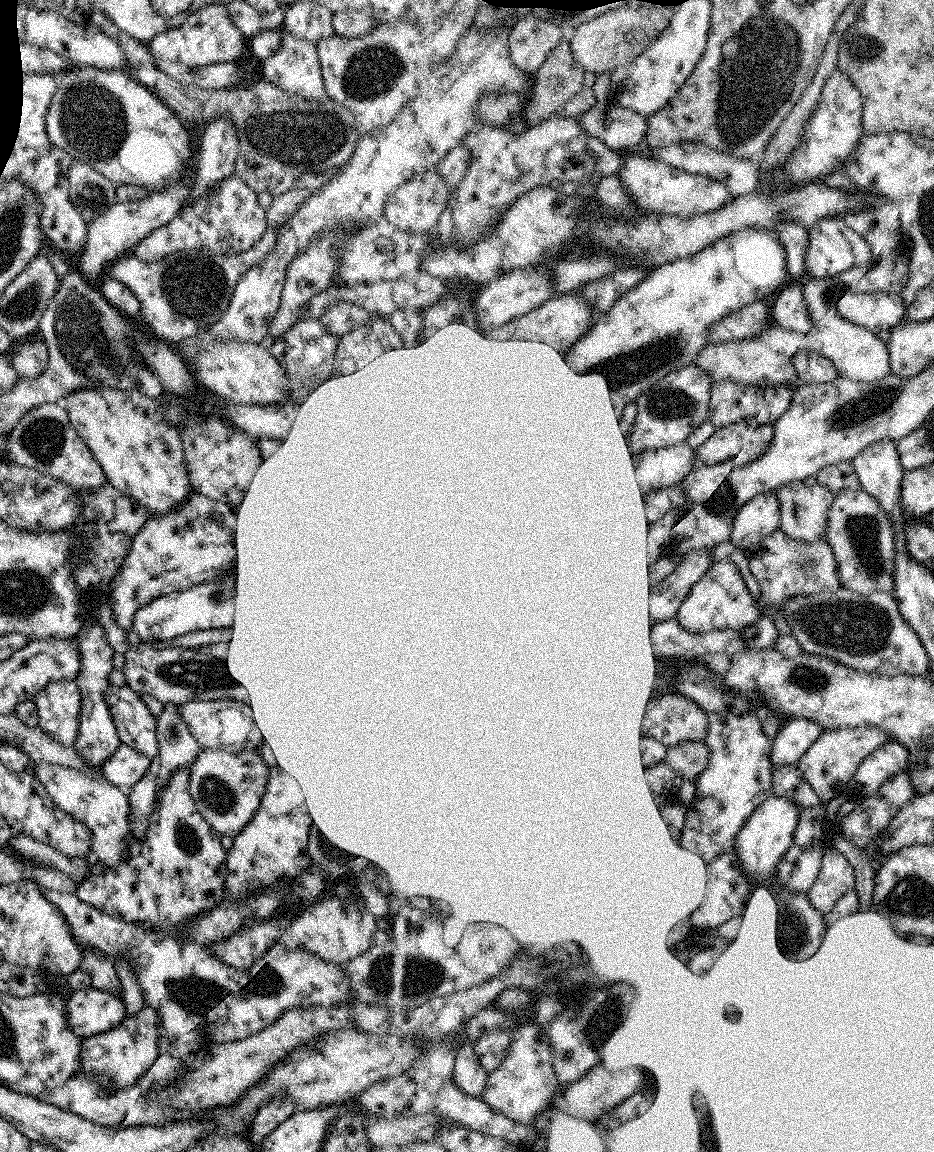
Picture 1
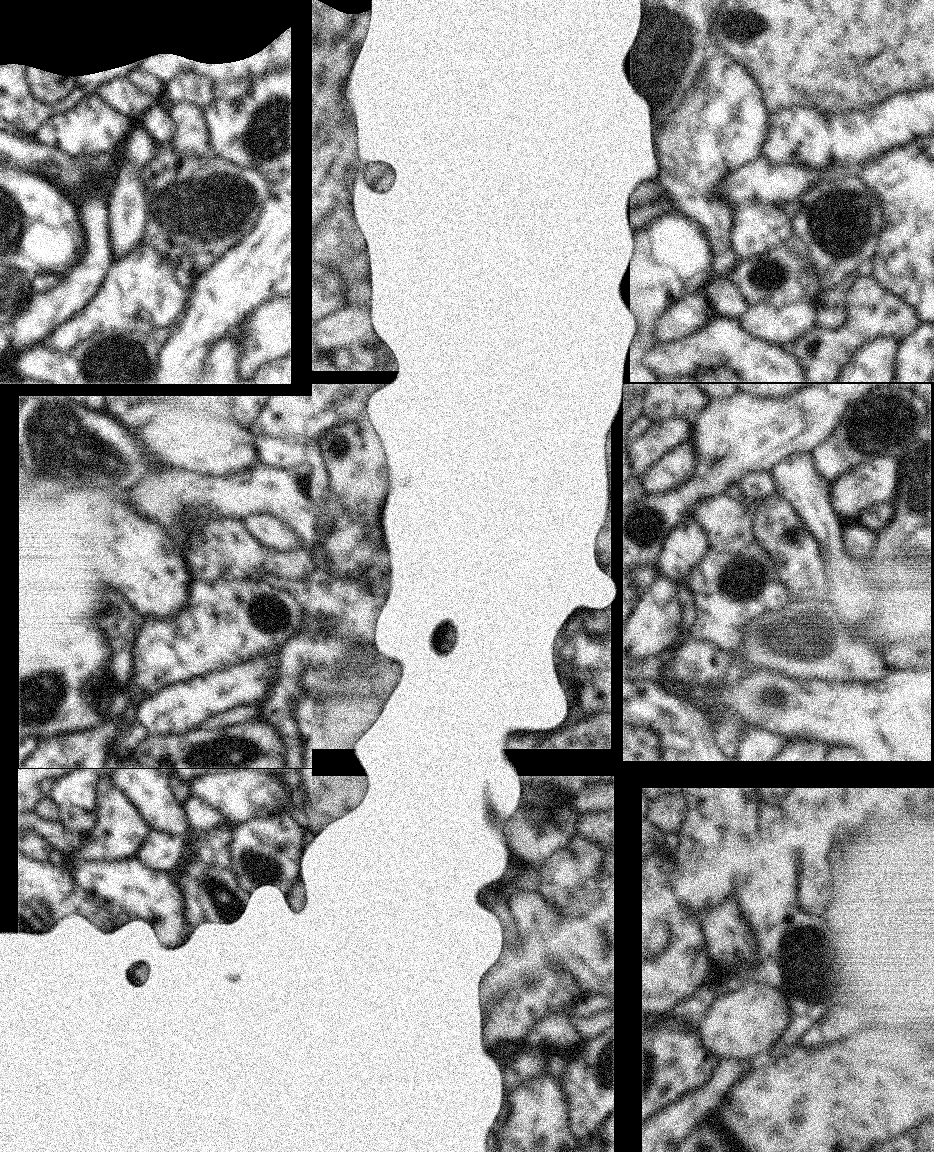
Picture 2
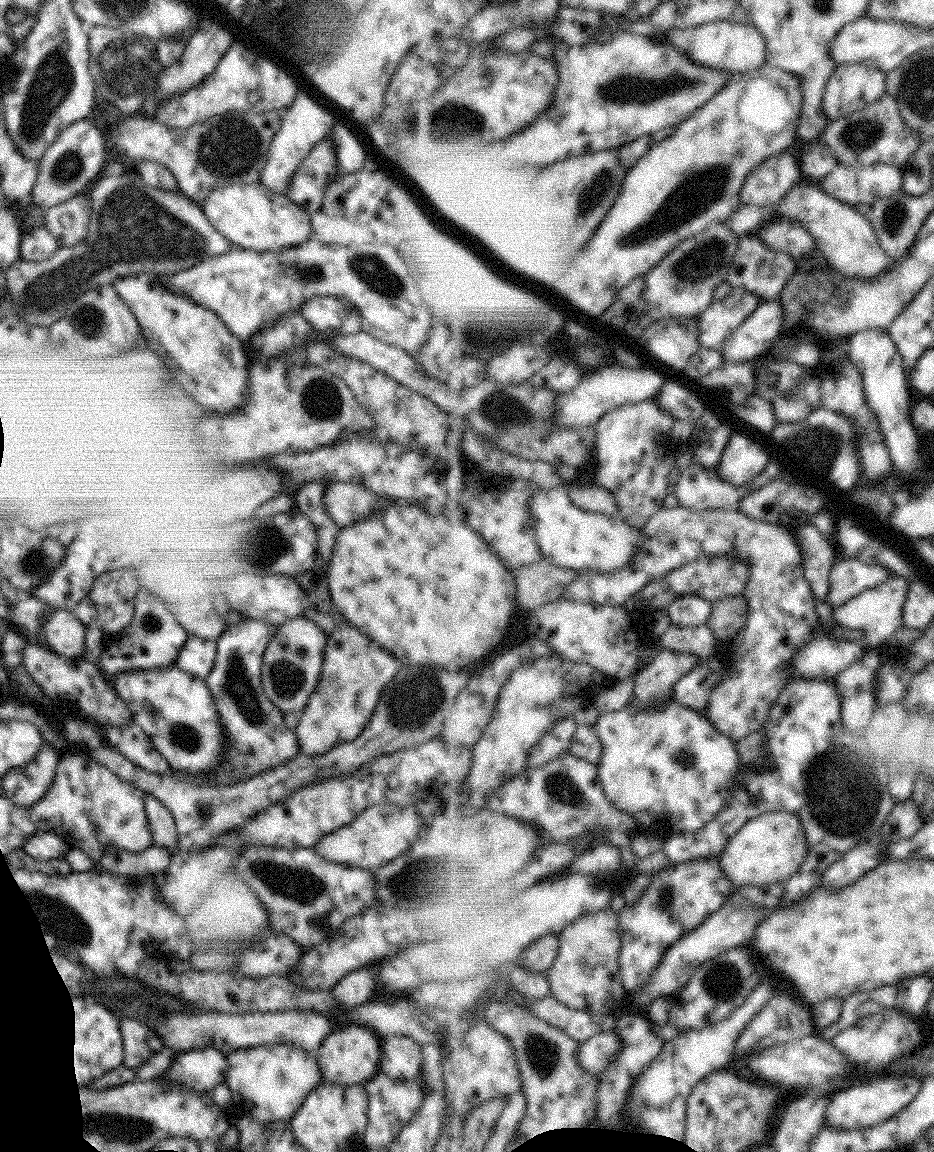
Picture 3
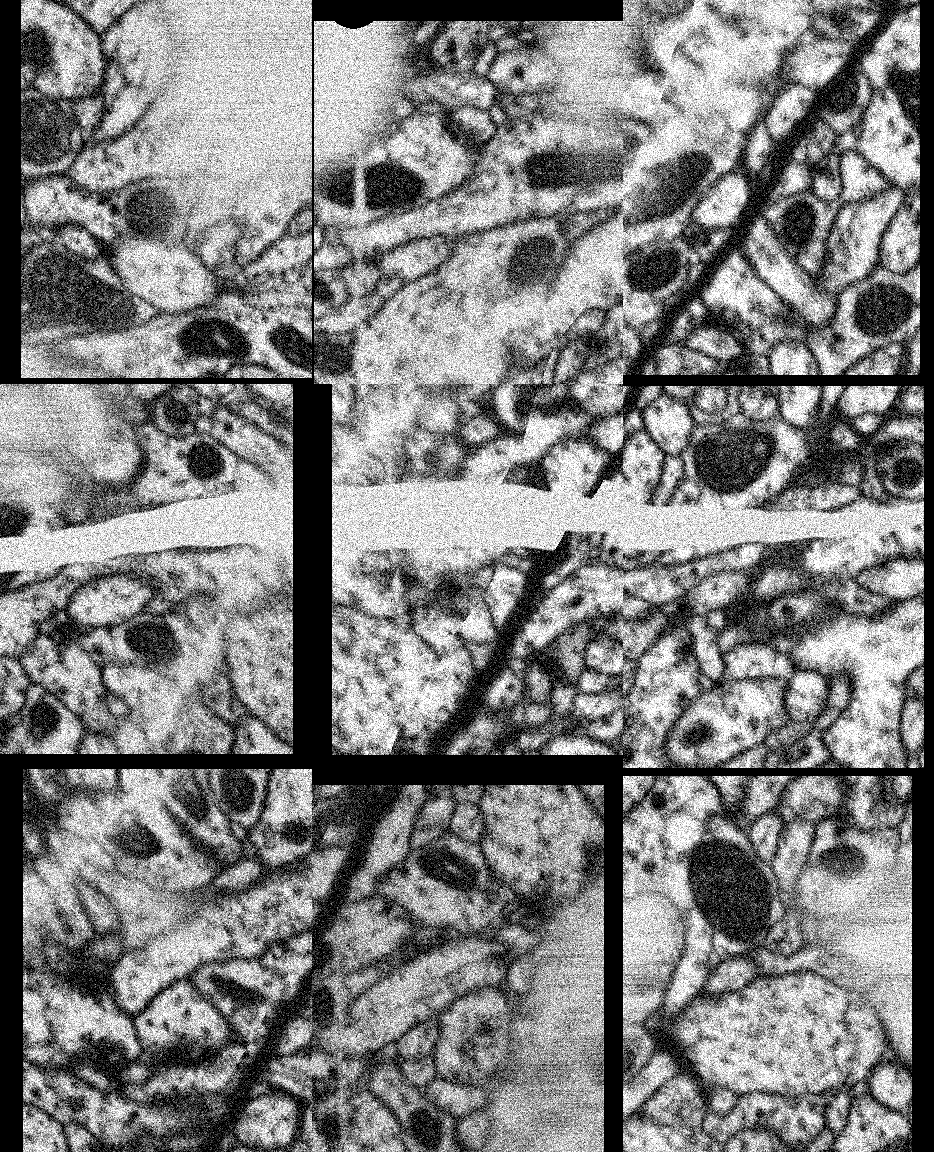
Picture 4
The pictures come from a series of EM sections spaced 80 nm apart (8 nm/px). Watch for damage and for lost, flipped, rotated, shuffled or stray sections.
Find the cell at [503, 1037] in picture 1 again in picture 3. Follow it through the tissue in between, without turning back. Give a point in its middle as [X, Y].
[541, 957]

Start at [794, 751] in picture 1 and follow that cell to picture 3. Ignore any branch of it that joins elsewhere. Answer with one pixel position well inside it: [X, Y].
[851, 577]

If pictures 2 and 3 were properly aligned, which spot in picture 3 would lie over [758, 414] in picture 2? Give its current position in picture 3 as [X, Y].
[842, 284]

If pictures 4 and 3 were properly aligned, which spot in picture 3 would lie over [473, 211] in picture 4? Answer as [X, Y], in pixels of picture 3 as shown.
[537, 142]

